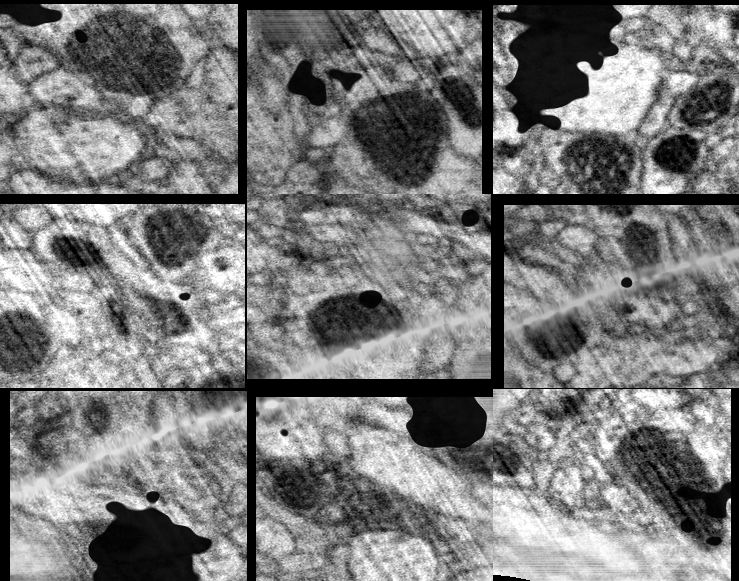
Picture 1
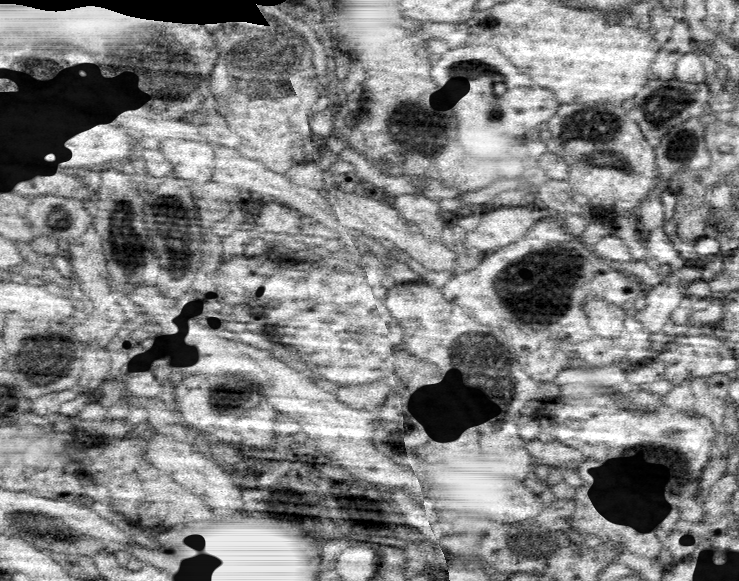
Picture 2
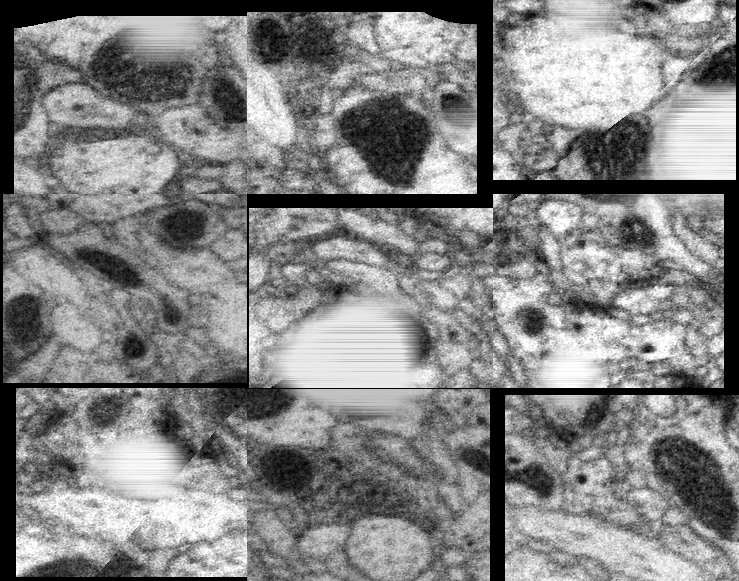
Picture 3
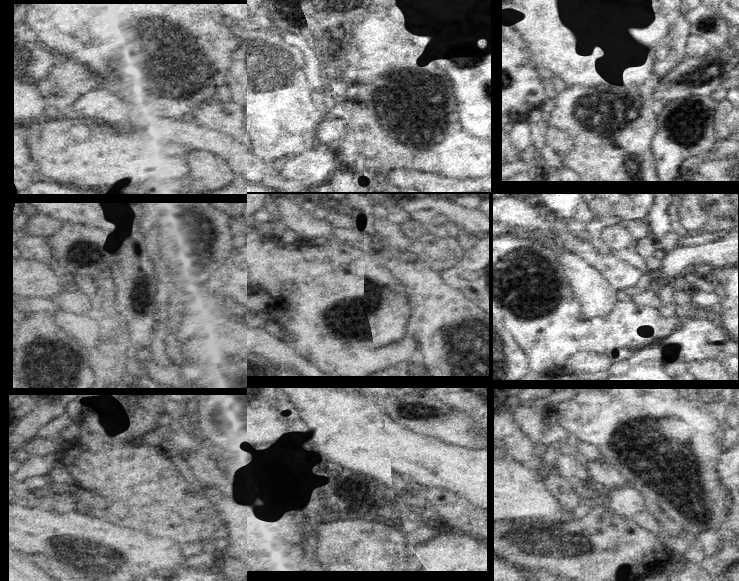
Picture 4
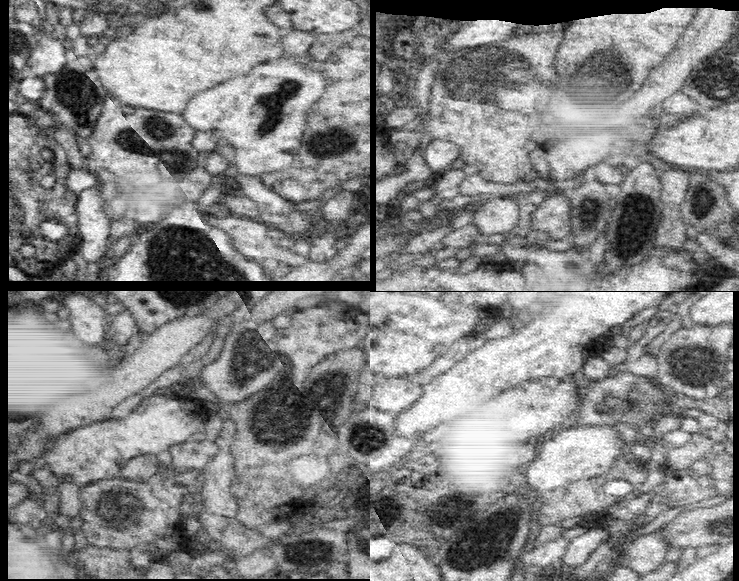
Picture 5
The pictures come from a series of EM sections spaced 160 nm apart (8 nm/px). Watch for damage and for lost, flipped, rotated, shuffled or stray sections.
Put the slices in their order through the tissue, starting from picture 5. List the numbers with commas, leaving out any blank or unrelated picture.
5, 2, 4, 1, 3

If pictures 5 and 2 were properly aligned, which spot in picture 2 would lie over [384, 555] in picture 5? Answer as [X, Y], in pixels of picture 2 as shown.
[342, 575]

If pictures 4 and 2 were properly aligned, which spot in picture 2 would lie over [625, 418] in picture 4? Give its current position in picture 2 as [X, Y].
[626, 425]

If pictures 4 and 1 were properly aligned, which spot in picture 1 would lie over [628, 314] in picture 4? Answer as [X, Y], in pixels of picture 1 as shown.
[653, 349]

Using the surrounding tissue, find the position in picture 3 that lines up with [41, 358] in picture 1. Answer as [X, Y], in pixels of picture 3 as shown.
[43, 349]

